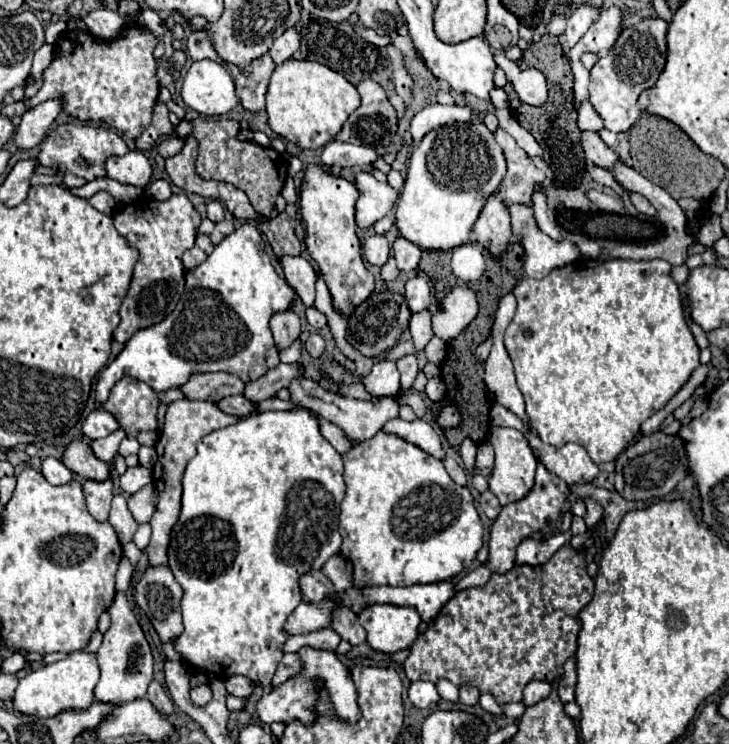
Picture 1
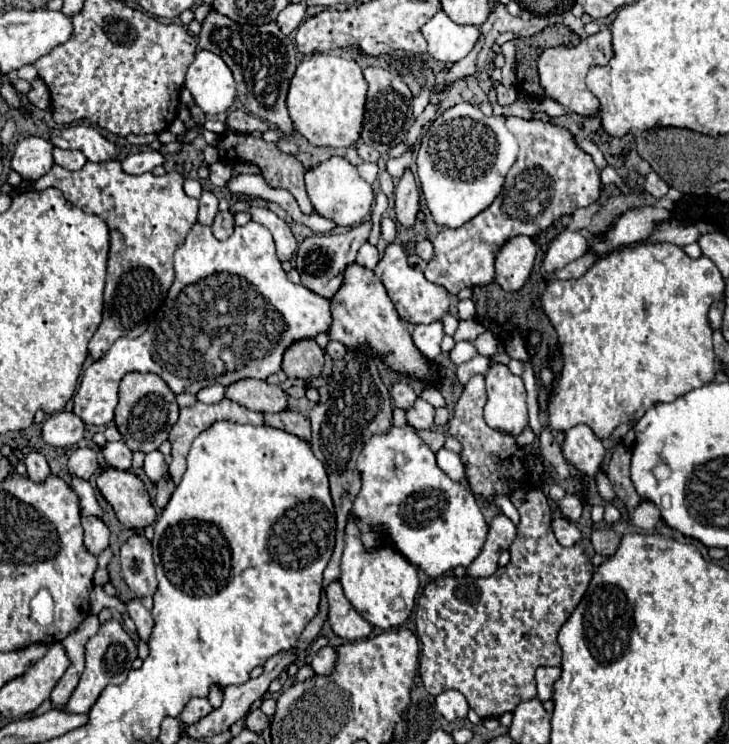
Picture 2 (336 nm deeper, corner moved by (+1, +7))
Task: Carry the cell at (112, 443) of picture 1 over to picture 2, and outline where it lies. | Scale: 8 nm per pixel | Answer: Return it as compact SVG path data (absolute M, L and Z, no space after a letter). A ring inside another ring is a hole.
M89 447L75 449L73 455L69 457L67 467L69 467L69 475L71 477L79 477L79 479L89 481L91 475L99 470L97 451L89 449Z

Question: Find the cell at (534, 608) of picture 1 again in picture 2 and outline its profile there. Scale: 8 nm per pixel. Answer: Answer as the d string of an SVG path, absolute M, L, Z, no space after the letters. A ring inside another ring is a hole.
M539 487L513 493L511 501L521 513L521 523L509 549L509 565L499 567L489 577L465 575L433 579L423 589L421 601L417 601L415 623L417 637L421 641L421 679L427 693L439 695L443 691L457 689L467 697L471 709L483 719L499 717L513 711L519 703L533 699L537 695L535 669L541 665L561 665L557 633L579 605L593 575L593 545L587 539L575 543L573 547L563 547L557 543L551 529L549 503Z

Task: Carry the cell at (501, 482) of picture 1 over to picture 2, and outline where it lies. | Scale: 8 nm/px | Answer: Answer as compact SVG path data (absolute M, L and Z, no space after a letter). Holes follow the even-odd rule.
M475 355L471 361L461 363L459 367L463 367L463 373L467 377L473 375L483 375L485 377L485 385L487 385L487 407L485 407L485 421L489 427L511 433L511 435L519 435L523 431L523 427L527 425L527 403L525 403L525 385L523 379L513 375L509 371L507 365L493 361L491 357L483 357L483 355Z

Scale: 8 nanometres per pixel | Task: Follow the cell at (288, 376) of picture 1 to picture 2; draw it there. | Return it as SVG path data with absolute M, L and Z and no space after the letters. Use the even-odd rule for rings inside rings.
M365 221L345 233L307 237L295 253L295 269L301 275L301 285L331 299L343 285L343 271L347 269L347 265L351 265L355 261L355 255L357 255L359 247L367 241L369 231L371 231L371 221Z

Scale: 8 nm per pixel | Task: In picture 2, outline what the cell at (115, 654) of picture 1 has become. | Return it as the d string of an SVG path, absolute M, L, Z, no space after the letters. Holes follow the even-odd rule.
M107 621L101 625L101 629L97 631L95 637L91 637L85 645L85 671L79 679L79 685L75 687L75 691L71 693L67 705L63 707L67 713L87 713L91 709L91 705L97 701L99 693L109 685L119 685L125 681L127 673L131 671L131 665L133 661L137 659L137 645L133 643L133 639L125 633L125 629L115 621Z

